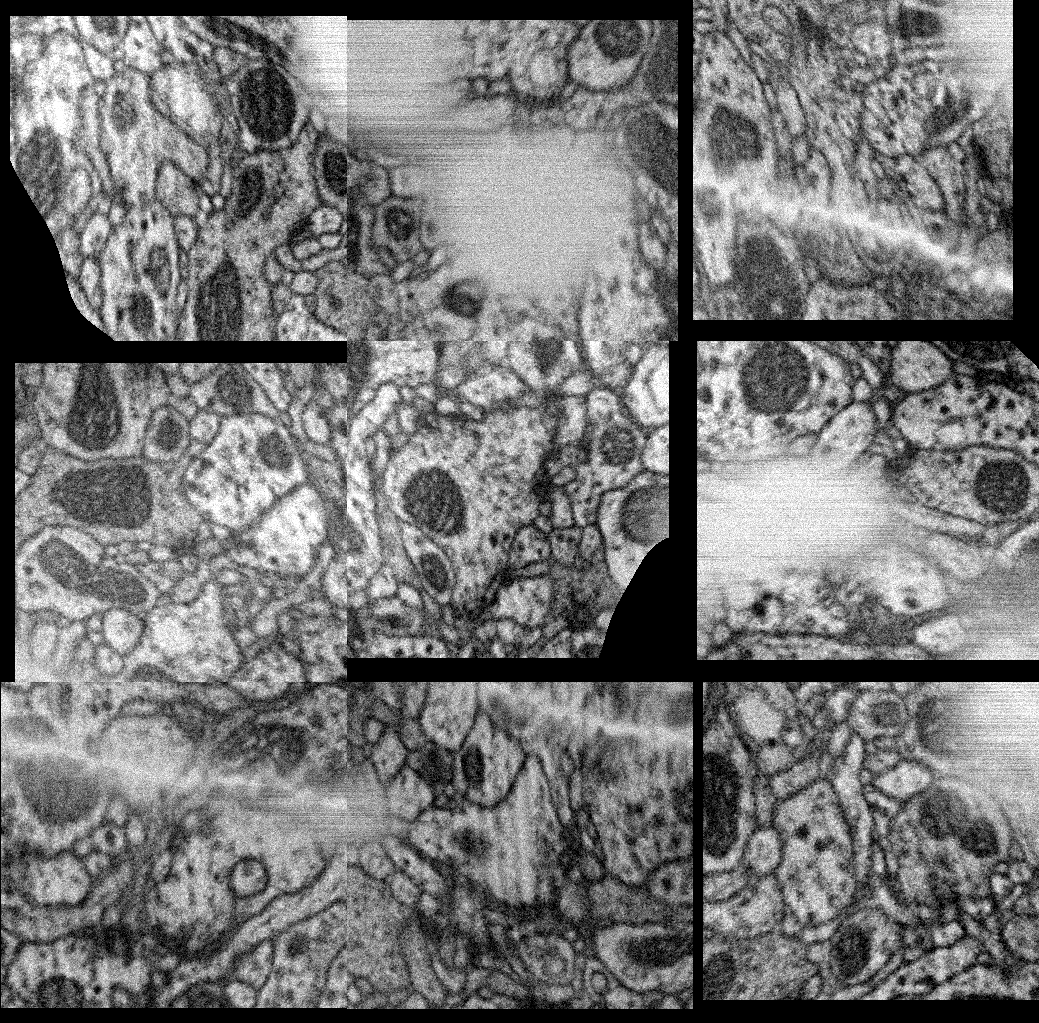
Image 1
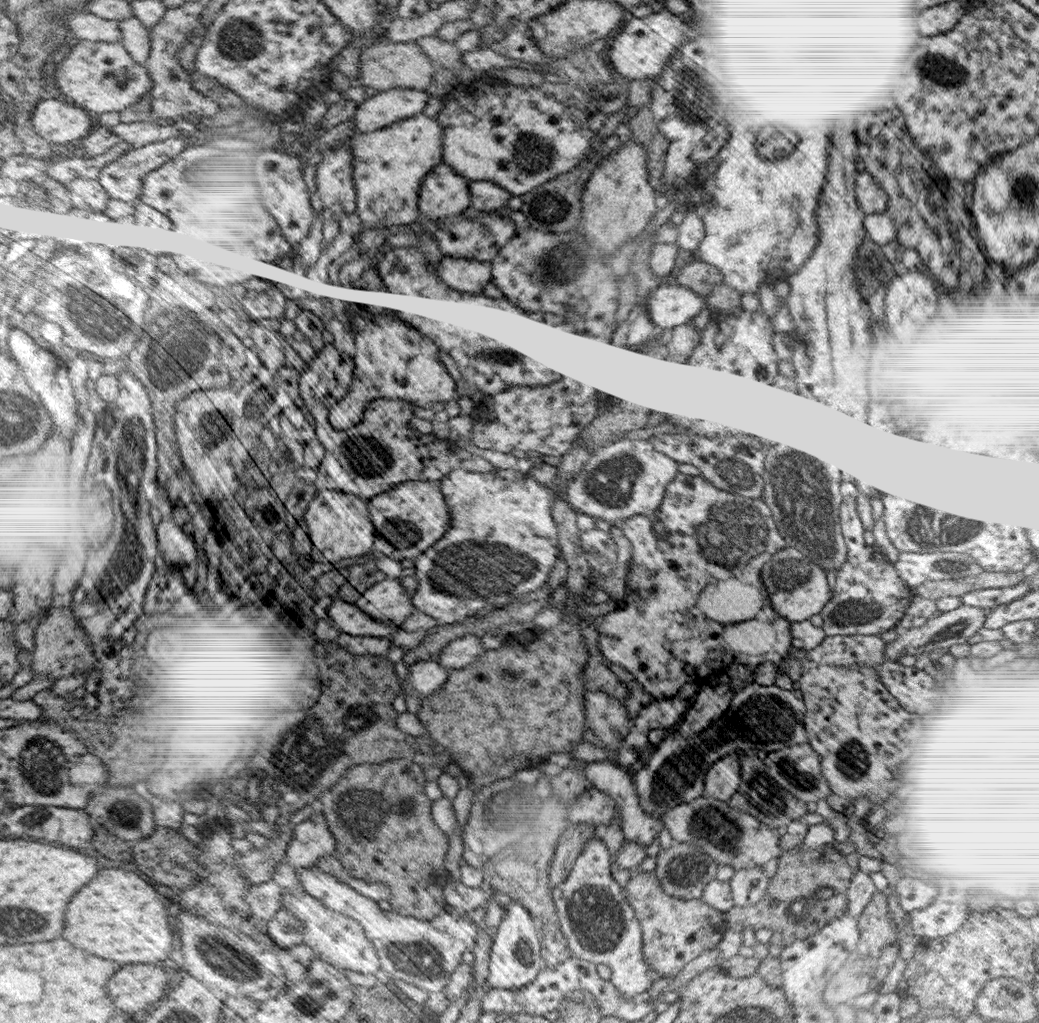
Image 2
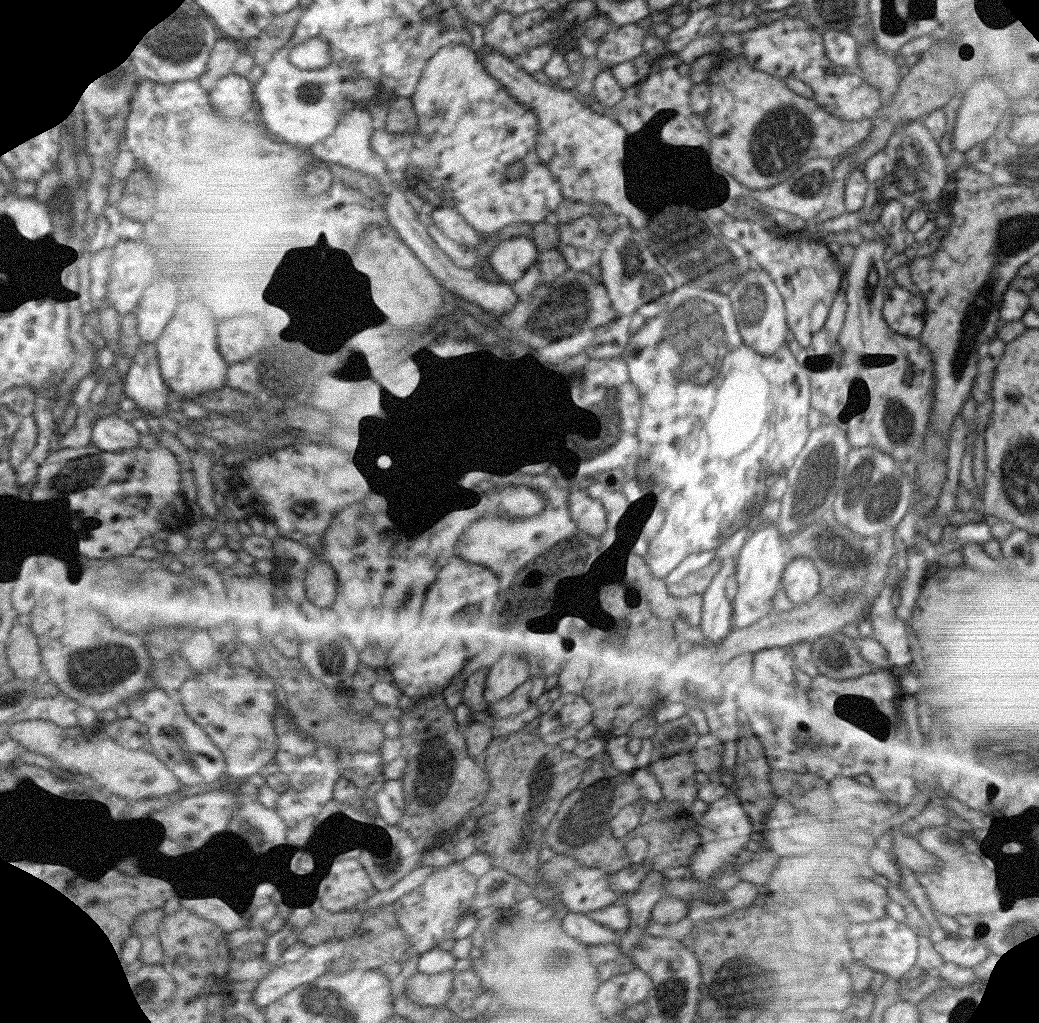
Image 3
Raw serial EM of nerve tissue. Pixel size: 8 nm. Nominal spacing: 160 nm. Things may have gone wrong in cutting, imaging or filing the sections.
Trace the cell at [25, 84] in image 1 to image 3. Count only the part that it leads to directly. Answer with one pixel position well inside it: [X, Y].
[1024, 934]

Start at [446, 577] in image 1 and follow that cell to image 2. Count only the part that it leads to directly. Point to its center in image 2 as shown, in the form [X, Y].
[916, 568]

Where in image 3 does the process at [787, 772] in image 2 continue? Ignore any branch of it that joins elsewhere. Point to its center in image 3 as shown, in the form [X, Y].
[868, 492]

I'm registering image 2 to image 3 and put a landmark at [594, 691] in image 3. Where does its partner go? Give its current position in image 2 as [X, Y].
[456, 687]

